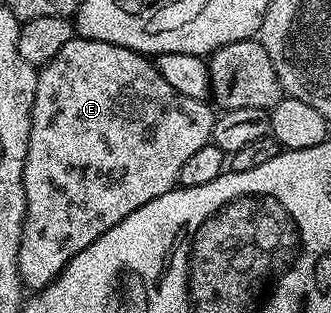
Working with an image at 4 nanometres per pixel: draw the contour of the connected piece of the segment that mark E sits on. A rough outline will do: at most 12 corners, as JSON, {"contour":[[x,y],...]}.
{"contour":[[69,40],[22,175],[31,293],[178,184],[215,109]]}

